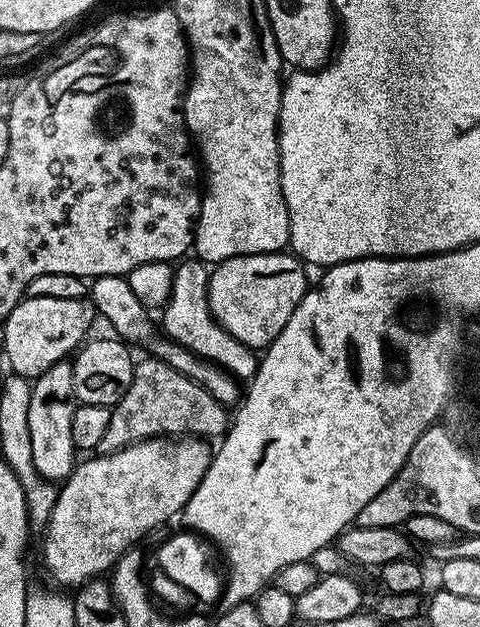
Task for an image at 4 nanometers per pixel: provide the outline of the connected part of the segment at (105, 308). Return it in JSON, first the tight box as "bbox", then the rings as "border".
{"bbox":[88,275,240,405],"border":[[[105,275],[99,279],[93,280],[88,287],[88,298],[94,304],[95,312],[99,316],[102,315],[110,322],[110,327],[117,338],[125,341],[127,344],[135,345],[139,343],[142,347],[147,347],[149,354],[156,359],[163,359],[168,365],[172,365],[172,369],[176,369],[180,373],[184,373],[184,377],[188,377],[192,381],[196,381],[204,389],[208,389],[208,393],[212,393],[212,397],[216,397],[216,401],[227,405],[234,405],[240,399],[240,383],[233,375],[217,367],[216,364],[201,359],[195,355],[193,351],[188,350],[184,345],[173,343],[161,334],[154,335],[154,327],[156,331],[156,323],[149,319],[152,315],[151,308],[143,305],[140,297],[136,297],[136,293],[132,293],[132,285],[129,278],[125,275]]]}

